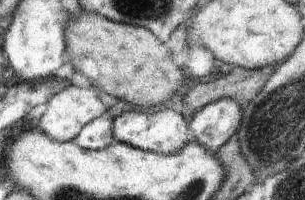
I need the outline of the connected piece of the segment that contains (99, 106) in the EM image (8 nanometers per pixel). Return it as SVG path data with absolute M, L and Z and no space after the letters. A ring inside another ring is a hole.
M66 86L47 102L47 110L43 112L41 119L34 122L44 136L58 142L73 141L95 118L101 117L108 109L110 101L102 100L101 92L93 86L81 88L81 86Z

